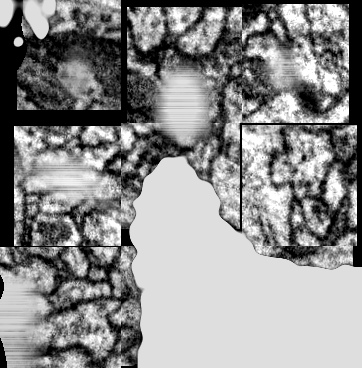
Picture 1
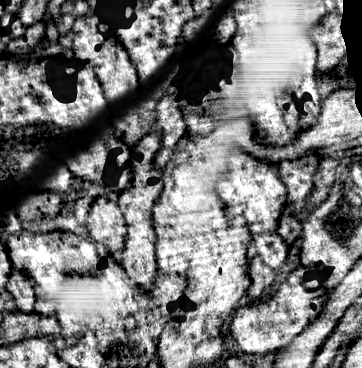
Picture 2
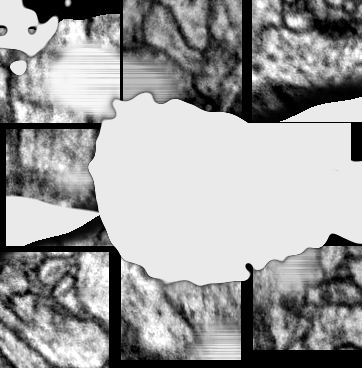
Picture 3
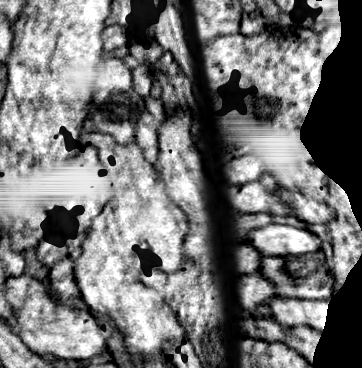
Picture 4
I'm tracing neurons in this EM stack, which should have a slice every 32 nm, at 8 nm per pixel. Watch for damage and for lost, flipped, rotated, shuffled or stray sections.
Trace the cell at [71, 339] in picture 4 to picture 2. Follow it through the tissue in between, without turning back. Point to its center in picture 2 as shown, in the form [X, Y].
[266, 326]

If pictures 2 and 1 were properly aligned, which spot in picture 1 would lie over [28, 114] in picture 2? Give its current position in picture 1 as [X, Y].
[63, 27]

